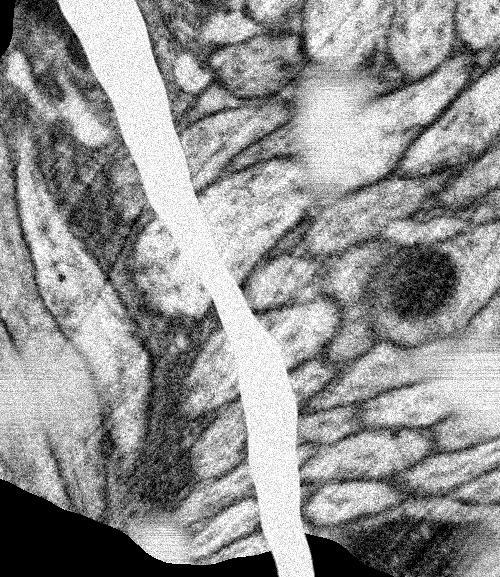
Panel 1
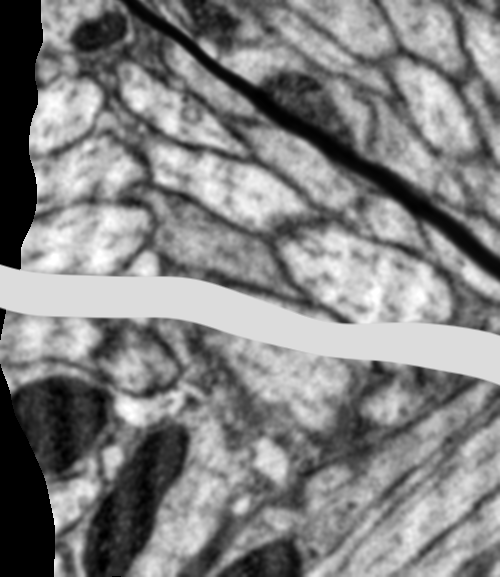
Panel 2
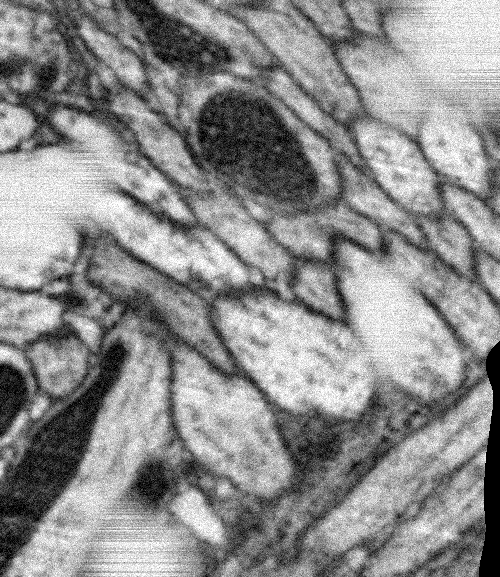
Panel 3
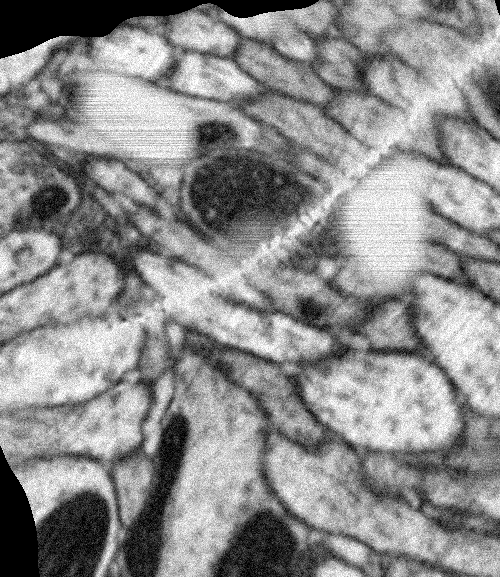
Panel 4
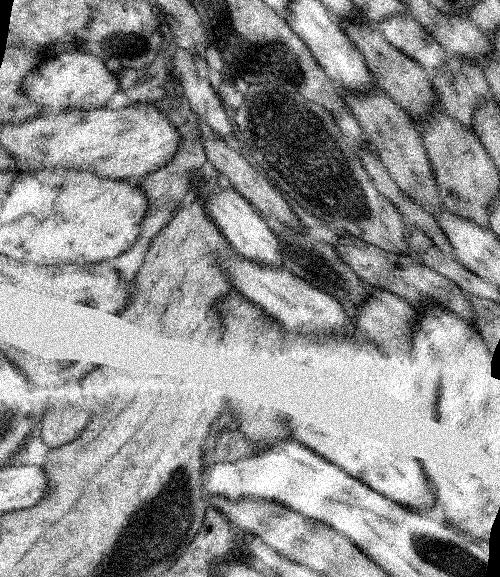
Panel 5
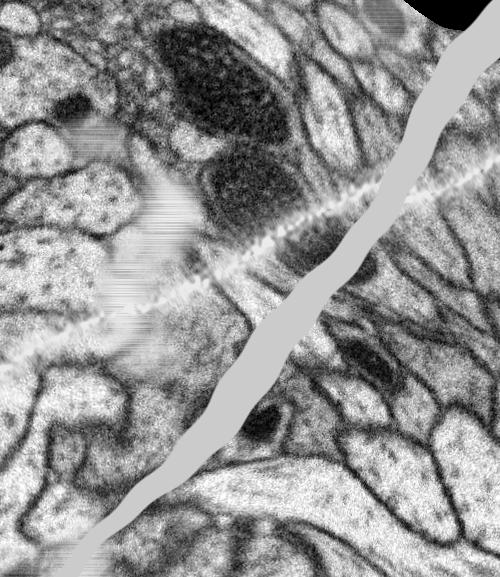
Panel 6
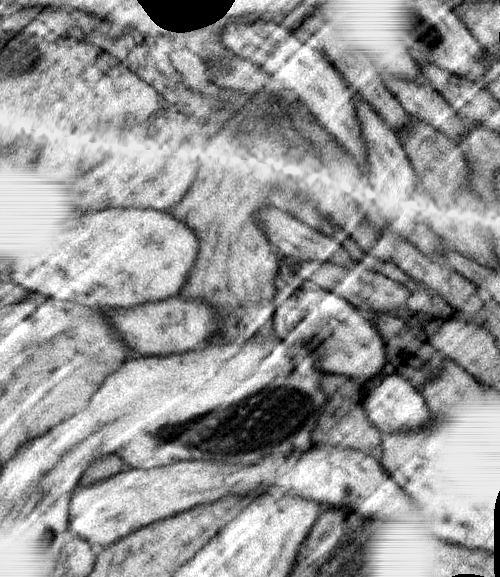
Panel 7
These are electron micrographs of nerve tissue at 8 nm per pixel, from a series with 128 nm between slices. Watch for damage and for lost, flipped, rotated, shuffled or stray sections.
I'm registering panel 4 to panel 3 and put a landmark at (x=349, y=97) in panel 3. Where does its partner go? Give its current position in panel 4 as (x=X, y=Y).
(x=331, y=133)

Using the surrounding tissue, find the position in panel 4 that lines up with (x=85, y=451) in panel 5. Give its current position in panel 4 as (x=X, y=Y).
(x=156, y=531)

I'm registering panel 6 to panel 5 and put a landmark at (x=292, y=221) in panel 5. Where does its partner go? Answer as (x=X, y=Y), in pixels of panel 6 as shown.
(x=278, y=275)

